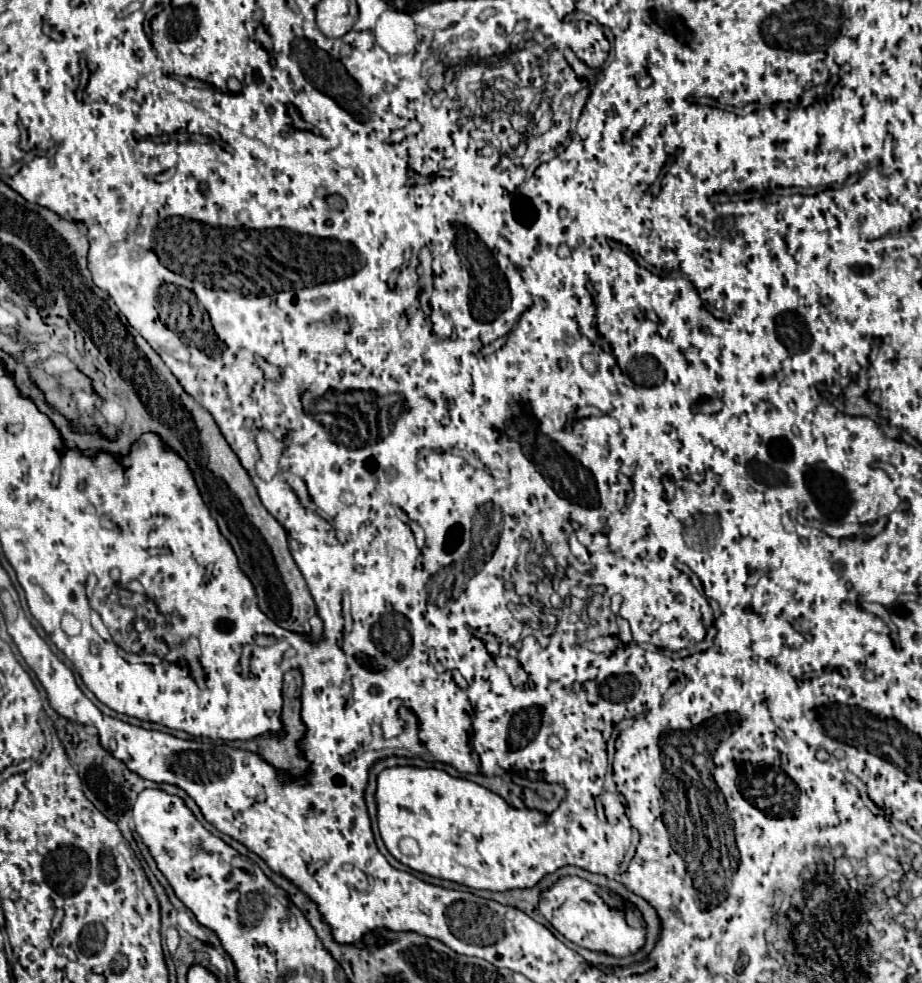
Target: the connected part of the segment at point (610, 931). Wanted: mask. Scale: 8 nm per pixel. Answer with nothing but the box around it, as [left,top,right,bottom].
[539,876,645,956]

